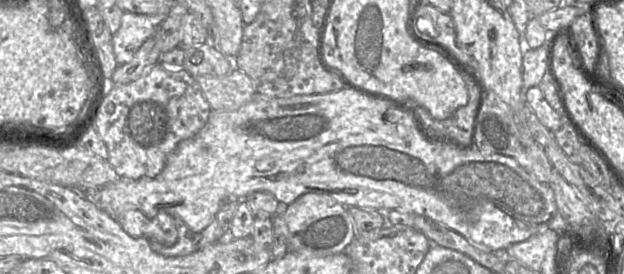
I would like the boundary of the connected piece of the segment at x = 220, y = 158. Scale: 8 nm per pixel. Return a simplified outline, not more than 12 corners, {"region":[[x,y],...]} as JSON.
{"region":[[386,95],[211,111],[154,178],[78,191],[202,231],[255,191],[425,216],[548,229],[549,184],[429,141]]}

